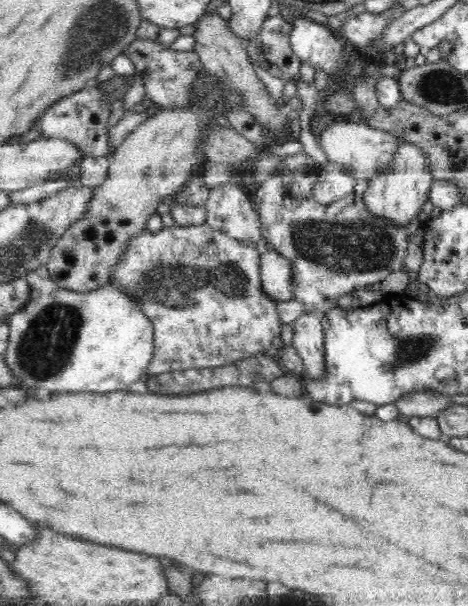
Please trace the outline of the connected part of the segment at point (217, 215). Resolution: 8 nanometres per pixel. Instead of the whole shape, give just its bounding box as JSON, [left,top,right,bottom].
[204,183,262,245]

